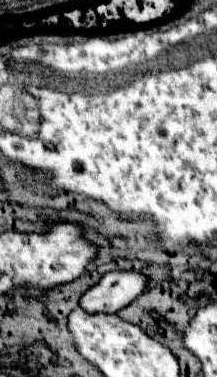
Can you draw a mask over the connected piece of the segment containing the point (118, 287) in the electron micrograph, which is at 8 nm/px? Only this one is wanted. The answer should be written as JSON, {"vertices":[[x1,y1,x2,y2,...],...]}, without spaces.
{"vertices":[[112,271,82,295,80,307,86,313,118,313,142,295,144,289,146,277,142,273]]}

